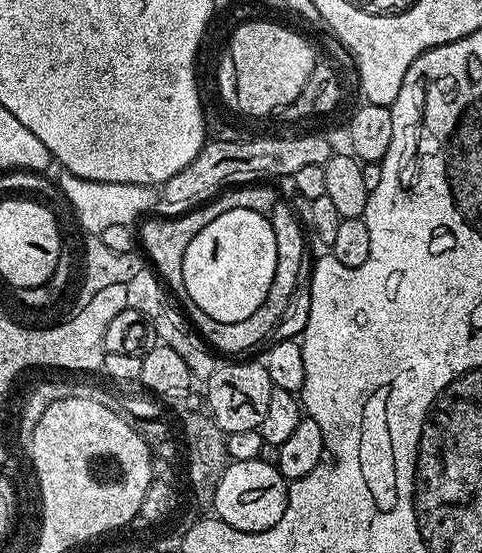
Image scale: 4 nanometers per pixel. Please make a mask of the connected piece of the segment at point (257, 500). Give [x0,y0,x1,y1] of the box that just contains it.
[212,460,289,533]

